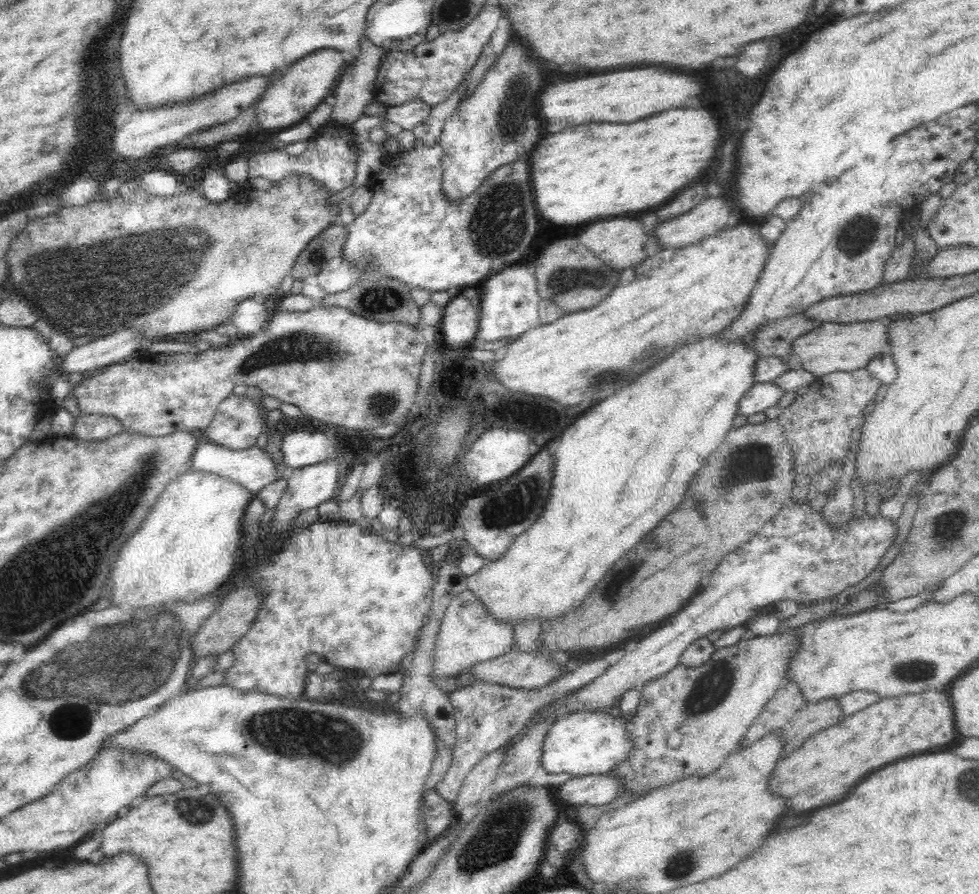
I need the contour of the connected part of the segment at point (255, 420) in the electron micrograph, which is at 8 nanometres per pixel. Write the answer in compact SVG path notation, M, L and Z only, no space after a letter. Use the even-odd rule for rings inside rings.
M230 394L218 404L216 414L205 430L206 439L222 448L246 450L256 445L265 421L258 405L252 400ZM238 420L240 424L236 424Z

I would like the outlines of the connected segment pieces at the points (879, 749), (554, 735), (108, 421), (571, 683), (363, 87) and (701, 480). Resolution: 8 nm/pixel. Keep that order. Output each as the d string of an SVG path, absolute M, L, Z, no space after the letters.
M932 688L932 690L926 689L922 694L880 698L878 703L862 708L847 718L840 718L834 726L828 726L810 736L800 748L776 763L767 784L769 791L783 796L787 800L787 808L794 812L802 812L808 808L817 809L844 800L852 788L858 786L870 773L884 764L950 744L956 737L956 732L954 732L953 702L948 688L936 690Z
M608 708L600 710L578 710L578 712L566 714L554 721L543 742L540 769L550 774L568 774L568 776L588 776L610 773L611 770L621 763L633 749L631 738L625 733L626 723L629 723L630 715L627 718L614 717L608 712Z
M80 413L75 416L71 436L80 440L106 440L122 432L121 422L114 416Z
M604 656L583 662L578 668L574 668L569 673L554 679L550 684L547 684L544 688L538 688L538 690L515 689L479 681L473 685L458 688L455 692L449 694L449 700L452 701L457 722L457 743L447 773L435 786L435 791L444 800L452 804L468 773L487 754L504 746L510 738L514 739L514 735L525 728L538 709L556 701L563 695L570 694L570 692L577 691L579 688L590 684L609 666L610 662L605 660Z
M367 38L360 40L360 52L354 62L348 63L340 74L341 78L334 89L336 104L330 114L328 124L332 127L350 127L364 115L364 109L375 100L375 82L383 58L387 54L385 48L372 44Z
M768 419L760 424L745 424L739 427L730 429L722 444L715 449L713 453L706 459L706 464L700 468L697 472L697 476L694 477L689 484L689 489L684 494L684 500L680 502L678 508L675 508L666 518L663 518L654 530L648 535L643 537L643 540L630 548L626 552L625 556L622 556L612 569L605 575L605 578L590 592L590 595L582 600L582 604L578 604L578 608L570 610L565 616L561 616L560 619L551 619L550 621L542 622L542 633L540 633L537 640L538 648L537 652L549 653L554 650L560 650L560 652L566 652L570 654L570 657L574 654L580 654L580 652L592 652L594 650L608 649L613 650L621 647L622 642L626 642L628 638L639 637L640 634L648 634L648 624L656 624L676 614L679 610L682 610L684 606L689 602L690 598L698 594L702 588L704 588L705 581L711 576L710 572L713 572L722 562L722 558L726 554L730 554L732 550L736 550L740 544L744 544L746 540L750 540L760 528L762 524L766 524L770 518L774 518L784 508L784 504L792 498L792 488L794 488L794 478L796 478L796 471L794 471L794 459L792 449L788 439L784 436L784 427L779 423L777 419Z

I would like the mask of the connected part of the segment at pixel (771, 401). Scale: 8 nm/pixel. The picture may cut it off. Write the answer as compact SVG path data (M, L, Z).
M772 381L754 383L749 391L739 400L737 414L752 416L760 414L770 406L776 406L782 398L783 390Z

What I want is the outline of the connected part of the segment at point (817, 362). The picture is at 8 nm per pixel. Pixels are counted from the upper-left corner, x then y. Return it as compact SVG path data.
M880 317L872 321L824 322L818 328L799 336L794 340L790 355L798 357L802 362L802 369L813 374L816 379L832 372L854 372L868 365L874 356L890 352L889 330L887 324L890 317Z

